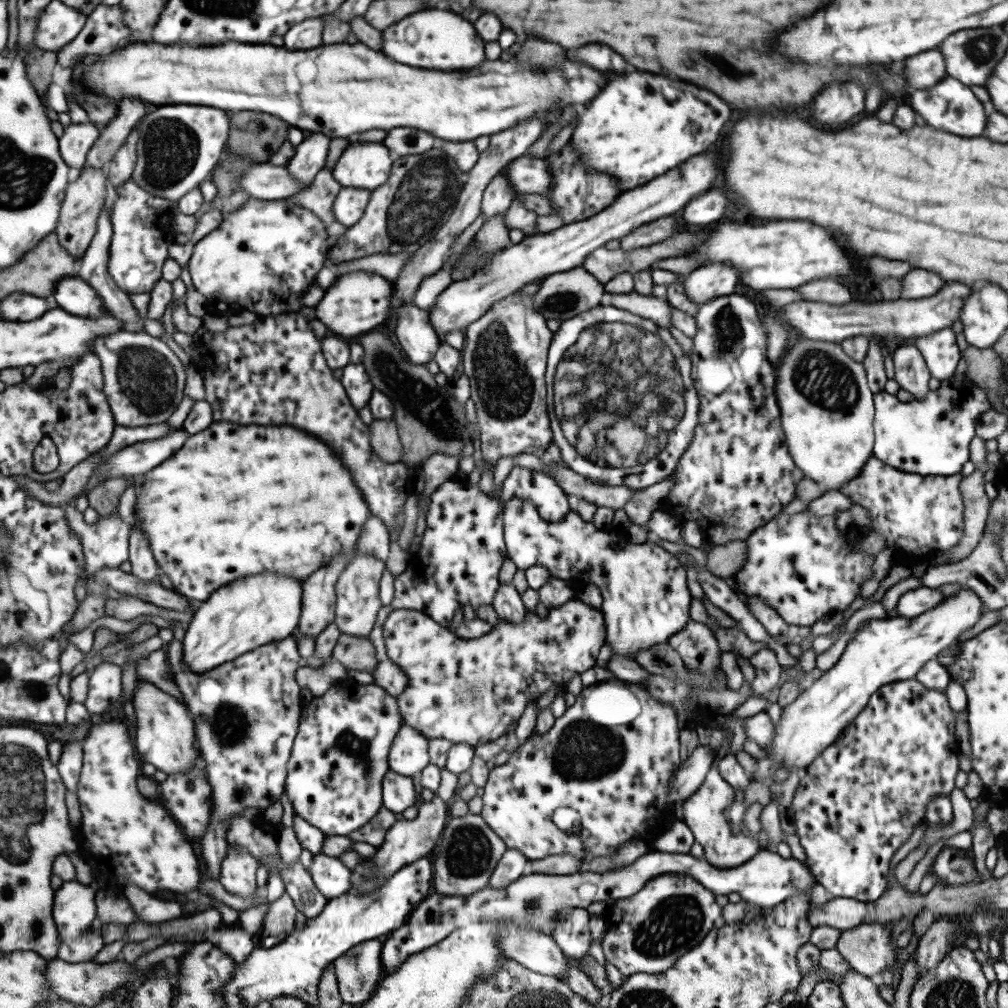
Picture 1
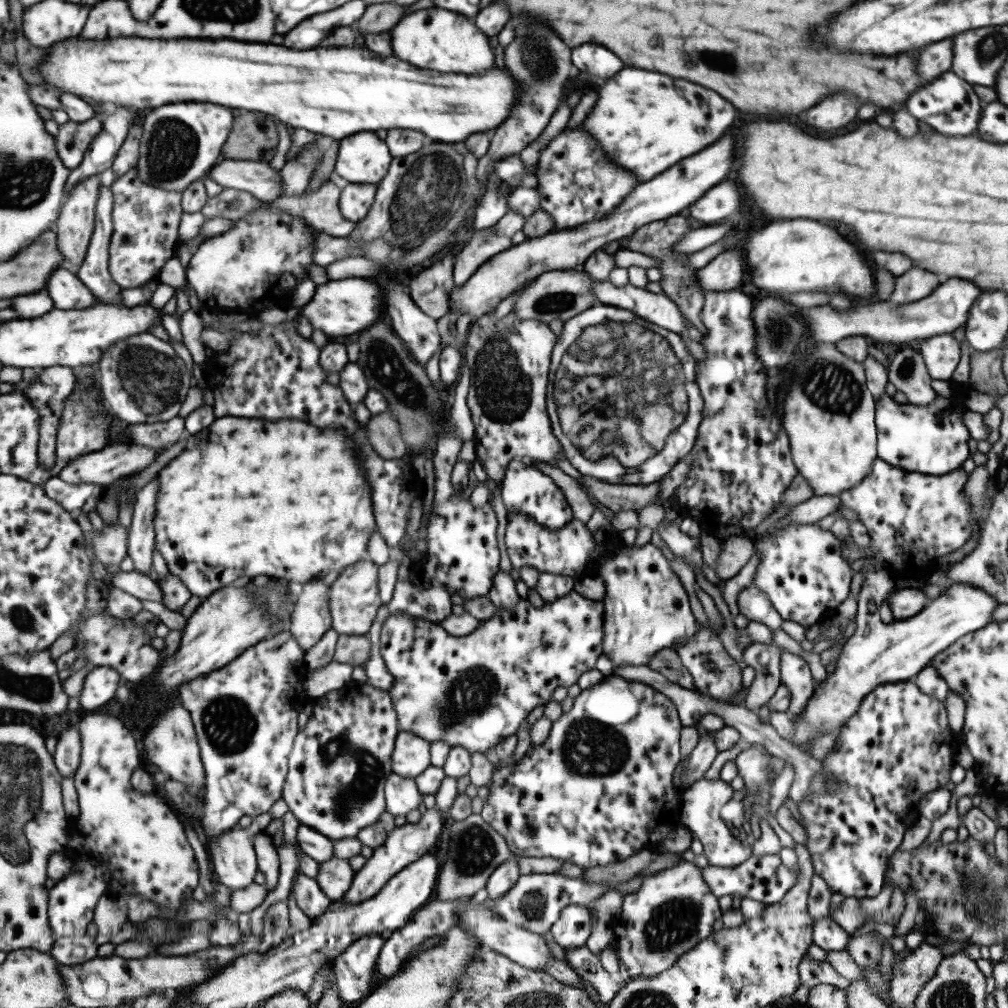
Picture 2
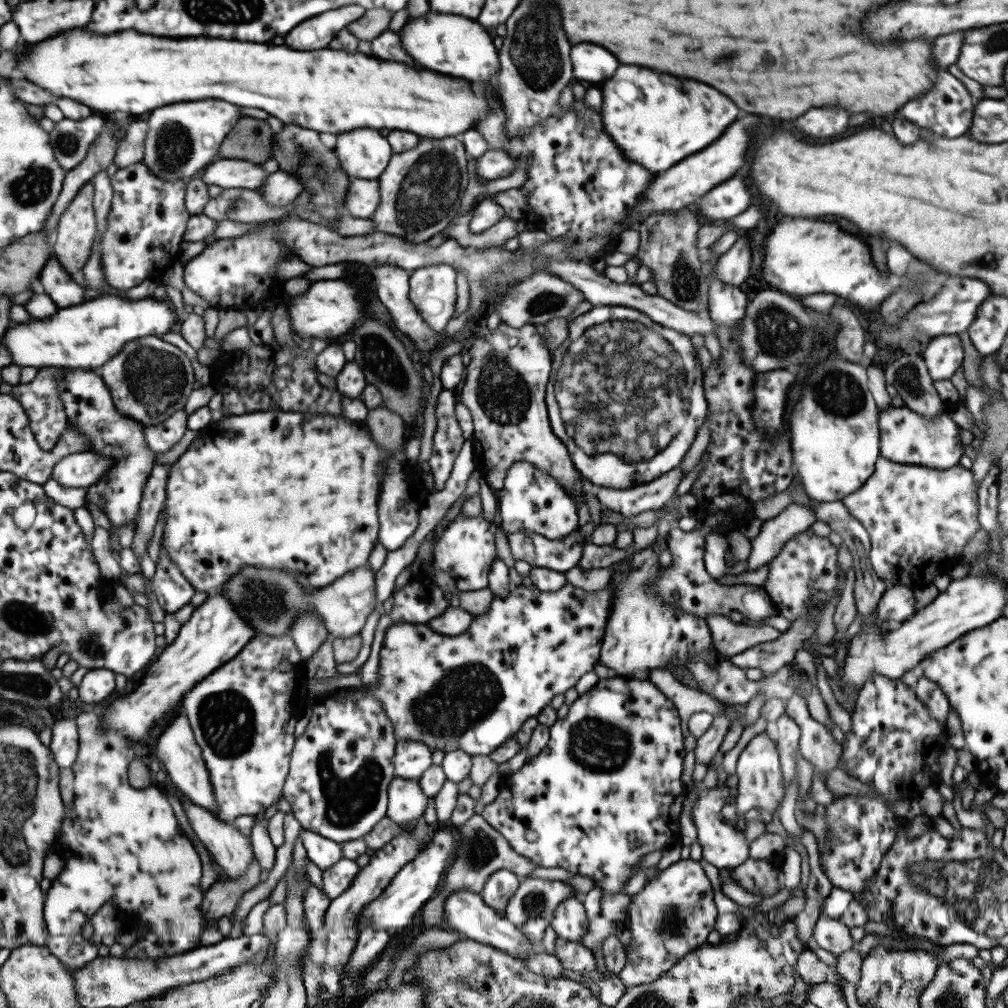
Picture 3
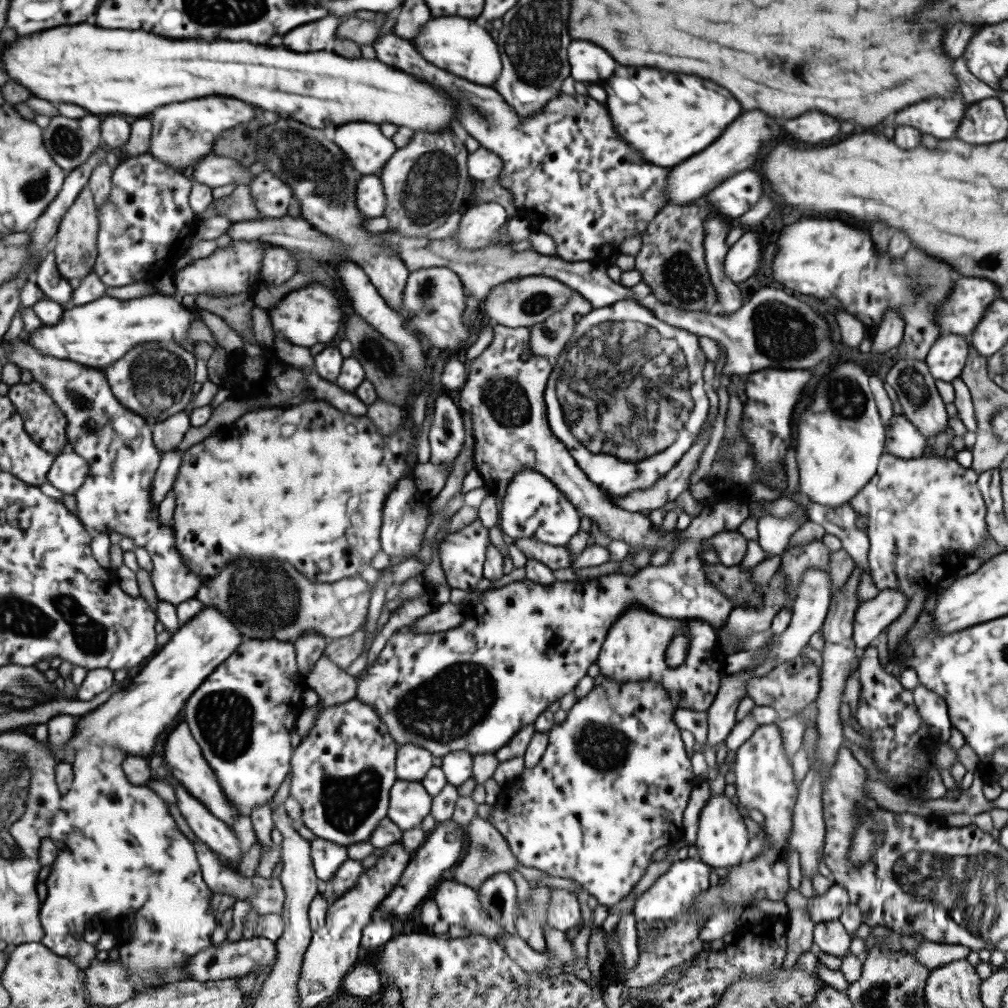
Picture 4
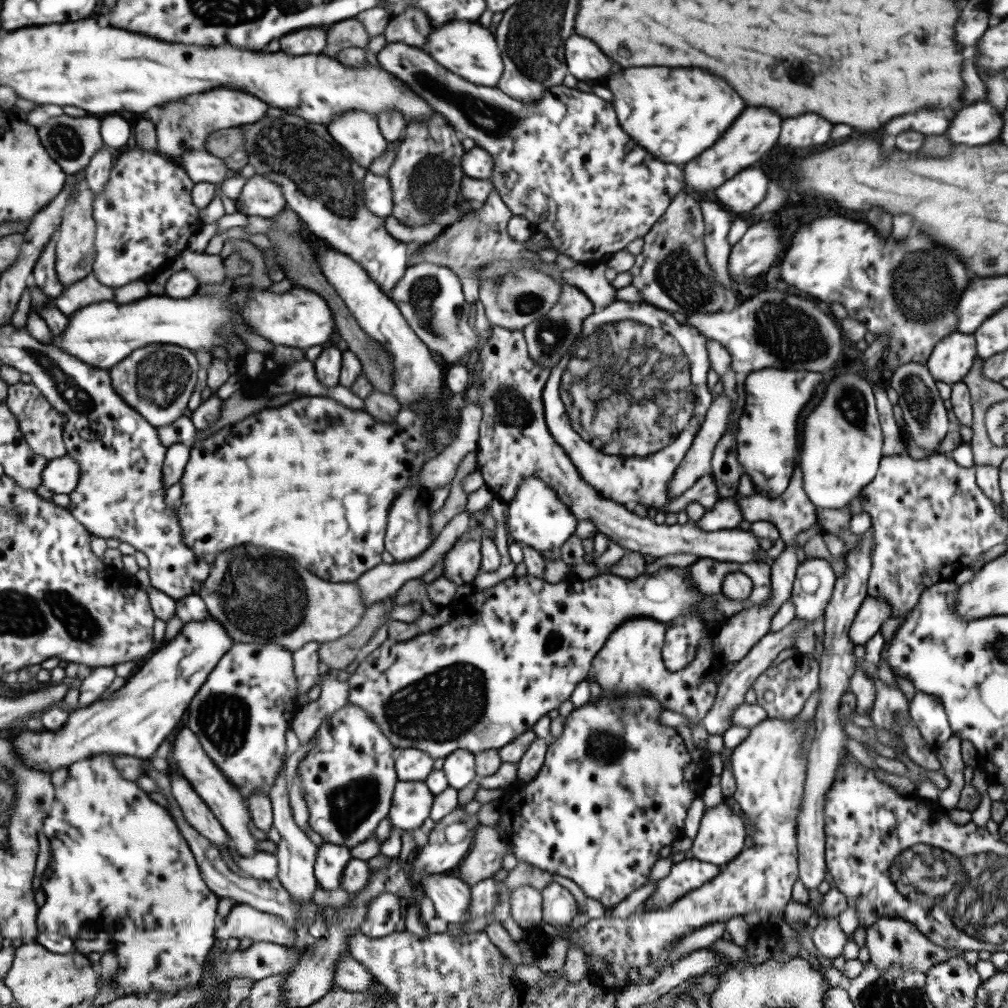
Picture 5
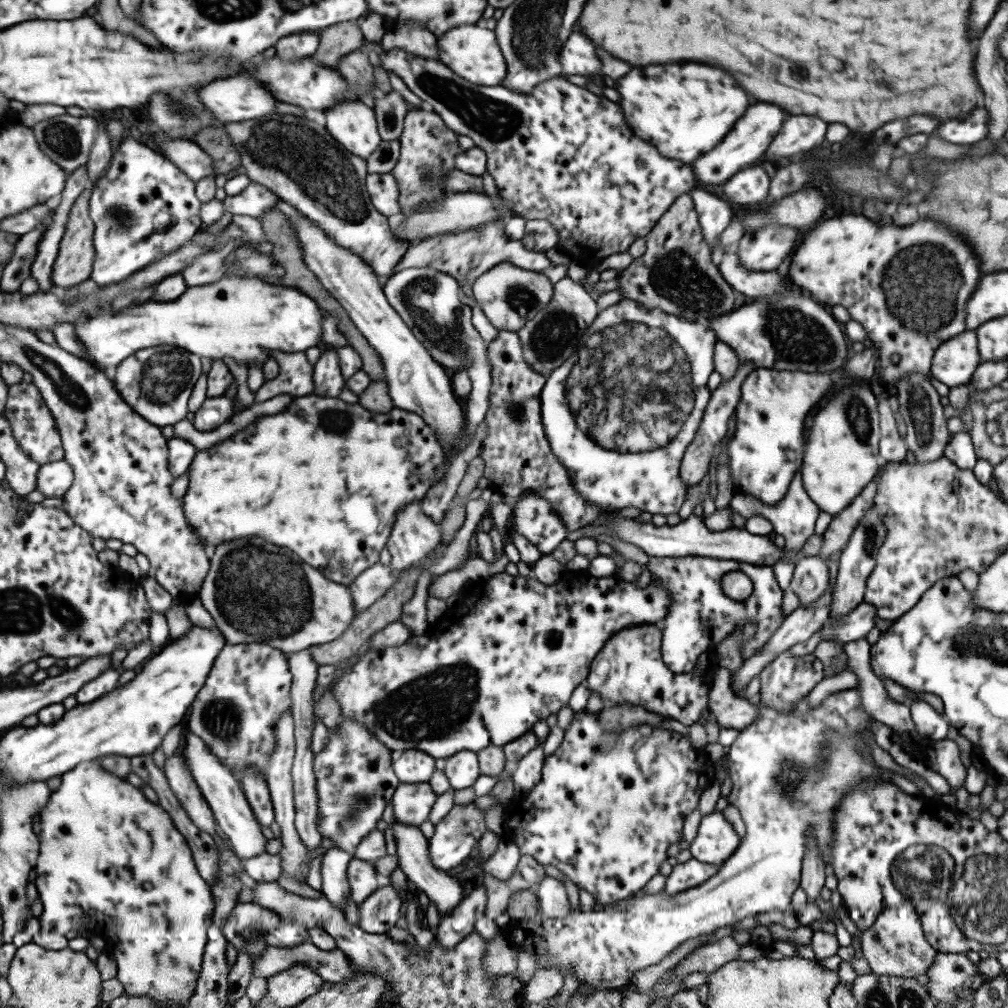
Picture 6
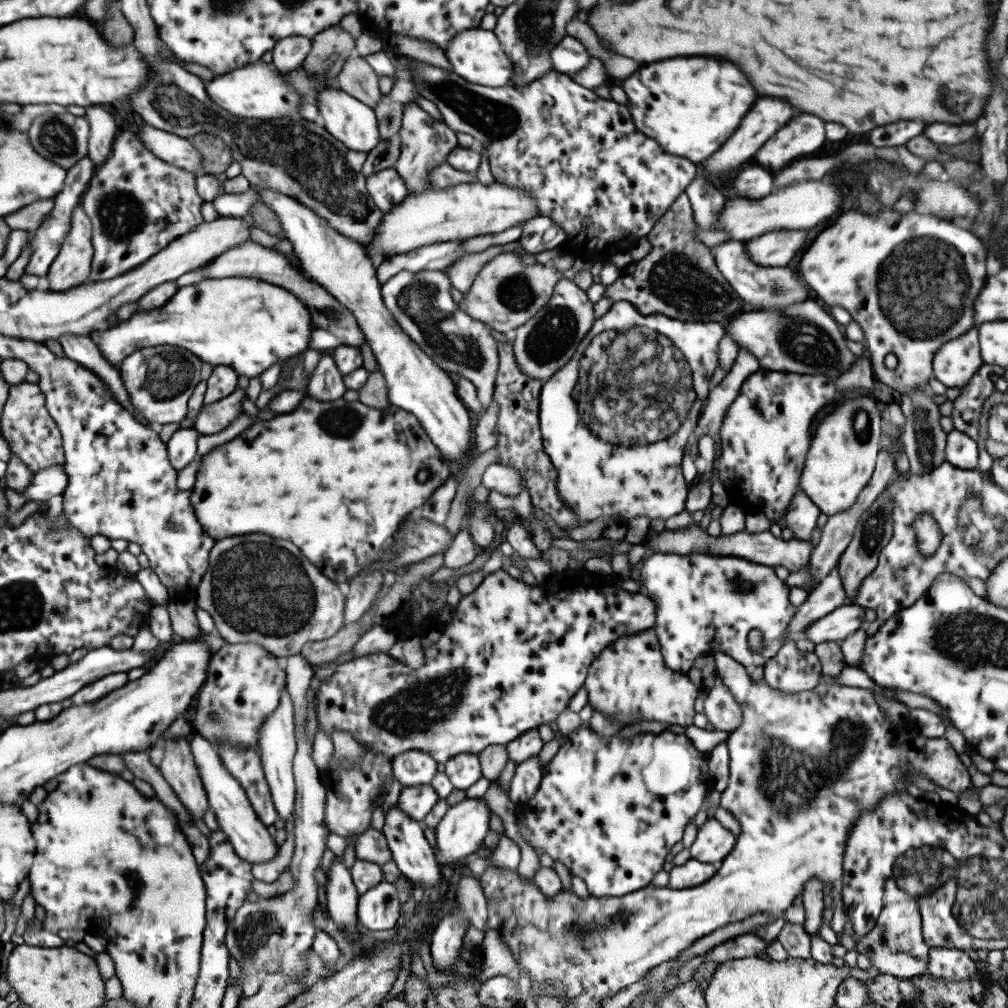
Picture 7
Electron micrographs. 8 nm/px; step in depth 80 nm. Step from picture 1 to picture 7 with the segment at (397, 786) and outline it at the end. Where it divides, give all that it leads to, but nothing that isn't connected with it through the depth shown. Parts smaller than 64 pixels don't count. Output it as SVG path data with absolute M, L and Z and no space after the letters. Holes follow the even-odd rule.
M427 784L402 787L396 800L397 808L411 820L421 824L427 812L438 801L438 796Z

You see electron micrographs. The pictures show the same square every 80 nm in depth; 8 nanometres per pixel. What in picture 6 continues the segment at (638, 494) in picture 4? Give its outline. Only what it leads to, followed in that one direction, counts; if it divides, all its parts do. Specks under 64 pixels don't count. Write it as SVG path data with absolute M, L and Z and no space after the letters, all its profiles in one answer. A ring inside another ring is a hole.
M741 362L738 364L735 374L726 381L721 381L715 390L710 392L710 398L703 411L703 418L700 418L697 430L688 447L684 450L679 466L679 479L682 480L684 487L692 487L697 484L705 474L709 474L709 461L713 454L713 445L725 437L727 430L727 420L734 413L735 406L740 398L740 384L747 374L751 373L753 366L751 362Z

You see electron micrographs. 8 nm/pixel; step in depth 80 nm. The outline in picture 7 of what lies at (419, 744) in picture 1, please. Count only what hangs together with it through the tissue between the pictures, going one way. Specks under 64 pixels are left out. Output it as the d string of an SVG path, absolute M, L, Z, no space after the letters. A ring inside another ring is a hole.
M407 750L390 761L393 776L403 787L429 784L437 768L435 760L420 750Z

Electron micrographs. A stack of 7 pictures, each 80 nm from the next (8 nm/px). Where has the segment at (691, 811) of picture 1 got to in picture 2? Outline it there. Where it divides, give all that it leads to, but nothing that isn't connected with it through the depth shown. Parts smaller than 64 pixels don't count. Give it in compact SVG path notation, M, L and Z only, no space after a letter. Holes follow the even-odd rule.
M704 777L692 782L687 788L679 791L680 823L691 832L691 837L697 839L703 846L703 854L711 866L730 868L741 864L750 858L751 847L749 847L739 832L733 830L719 818L721 807L731 799L733 789L727 782L721 779L707 780Z

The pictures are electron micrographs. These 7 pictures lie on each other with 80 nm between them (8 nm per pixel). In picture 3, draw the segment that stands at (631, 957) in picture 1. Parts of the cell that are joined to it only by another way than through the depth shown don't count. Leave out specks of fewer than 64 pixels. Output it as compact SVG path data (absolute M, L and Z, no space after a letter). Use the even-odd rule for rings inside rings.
M679 859L657 872L655 878L634 894L628 904L625 926L630 930L631 938L629 945L623 948L625 962L615 974L615 980L621 981L625 987L657 980L685 954L706 943L717 915L711 884L698 861Z

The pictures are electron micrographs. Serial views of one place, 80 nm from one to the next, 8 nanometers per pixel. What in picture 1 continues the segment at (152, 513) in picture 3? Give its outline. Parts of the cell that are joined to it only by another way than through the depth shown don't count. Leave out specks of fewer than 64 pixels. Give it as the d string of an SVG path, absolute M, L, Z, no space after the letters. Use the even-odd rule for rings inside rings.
M135 527L130 534L132 573L146 583L155 580L160 574L157 559L150 548L148 534L141 527Z

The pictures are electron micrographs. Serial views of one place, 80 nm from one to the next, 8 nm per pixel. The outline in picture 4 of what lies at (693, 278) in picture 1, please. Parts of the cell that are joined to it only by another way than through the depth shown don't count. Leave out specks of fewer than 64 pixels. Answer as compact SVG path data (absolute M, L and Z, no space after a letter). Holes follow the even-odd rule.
M745 232L735 244L728 247L723 262L725 276L732 282L743 282L751 274L755 274L761 258L763 246L759 244L759 236L755 232Z

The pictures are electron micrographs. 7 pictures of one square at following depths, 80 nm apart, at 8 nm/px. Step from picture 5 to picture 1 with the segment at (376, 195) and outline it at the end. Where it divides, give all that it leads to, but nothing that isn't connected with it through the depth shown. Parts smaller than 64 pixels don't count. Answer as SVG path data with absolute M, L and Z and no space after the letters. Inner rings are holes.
M340 187L331 205L335 220L345 228L353 226L361 218L369 197L367 189Z

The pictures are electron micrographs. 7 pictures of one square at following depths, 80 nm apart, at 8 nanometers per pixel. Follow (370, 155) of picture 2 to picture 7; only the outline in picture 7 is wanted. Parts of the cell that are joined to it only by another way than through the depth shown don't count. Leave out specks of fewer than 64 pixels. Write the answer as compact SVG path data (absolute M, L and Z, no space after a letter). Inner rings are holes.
M329 84L329 87L321 89L321 92L316 94L315 107L323 118L322 128L345 148L367 154L381 140L374 110L335 85Z

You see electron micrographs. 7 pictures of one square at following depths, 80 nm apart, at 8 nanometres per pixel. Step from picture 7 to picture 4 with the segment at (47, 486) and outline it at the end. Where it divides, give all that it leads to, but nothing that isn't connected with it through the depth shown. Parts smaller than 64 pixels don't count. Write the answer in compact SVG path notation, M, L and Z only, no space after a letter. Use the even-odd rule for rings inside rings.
M65 450L55 457L48 481L66 494L74 494L91 474L89 470L89 461L73 450Z

